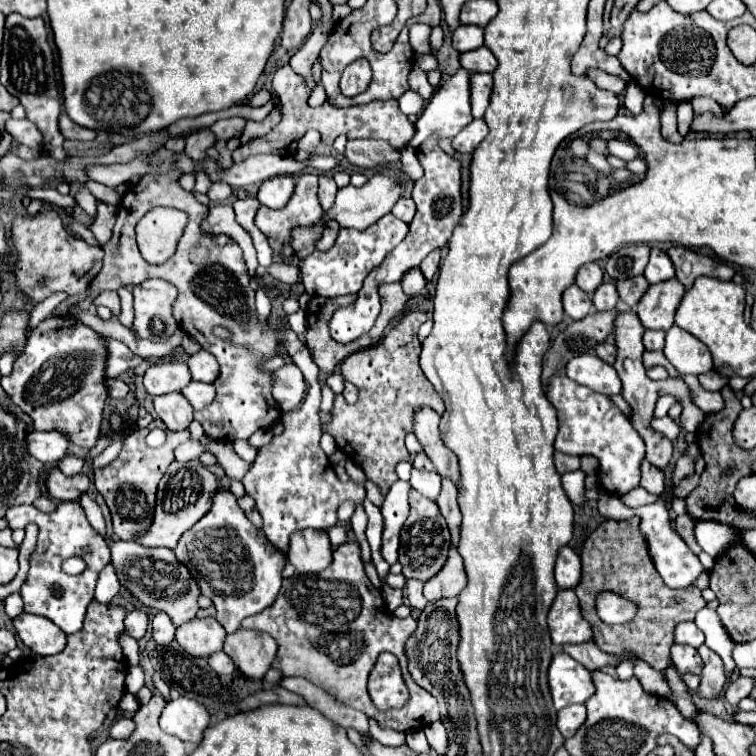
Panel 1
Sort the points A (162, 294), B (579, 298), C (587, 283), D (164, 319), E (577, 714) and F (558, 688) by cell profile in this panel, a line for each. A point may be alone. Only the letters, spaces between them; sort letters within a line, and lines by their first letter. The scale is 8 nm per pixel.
A D
B
C
E
F

